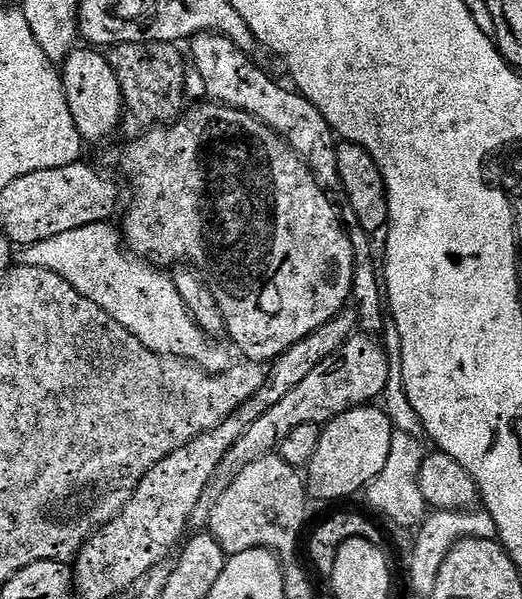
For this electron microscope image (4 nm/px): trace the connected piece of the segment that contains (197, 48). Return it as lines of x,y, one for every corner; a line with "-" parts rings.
202,33
191,39
194,66
211,101
252,114
280,136
298,156
307,161
322,188
337,189
341,185
338,168
336,134
316,106
296,90
280,86
240,50
230,39
218,33

